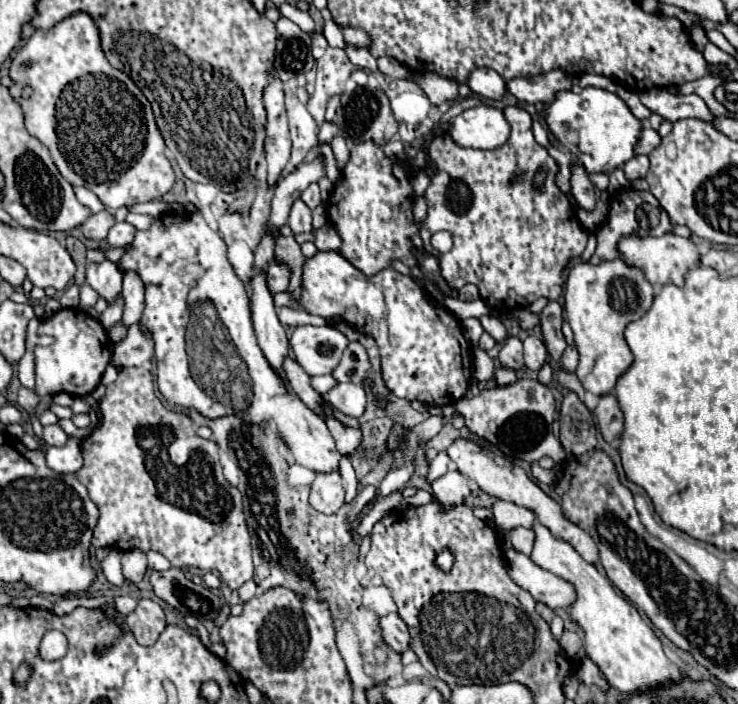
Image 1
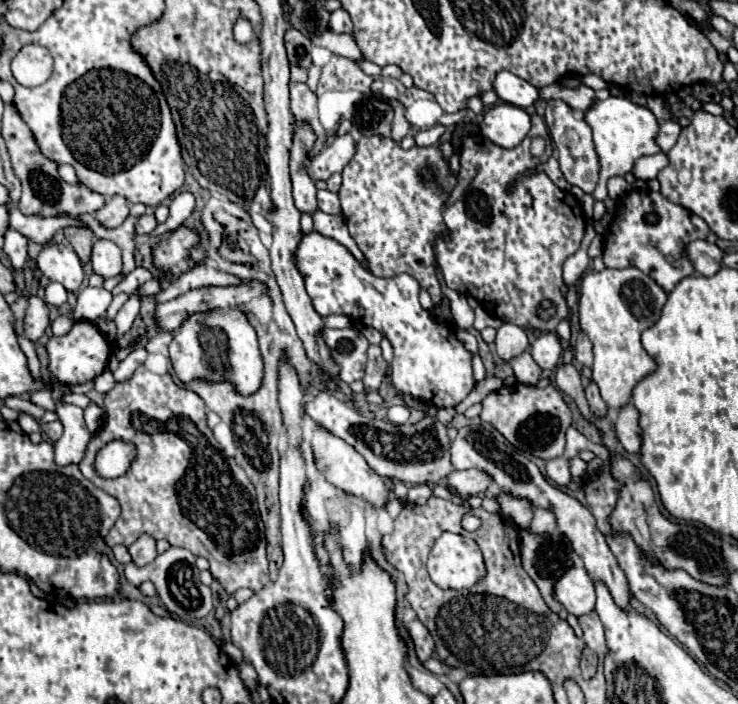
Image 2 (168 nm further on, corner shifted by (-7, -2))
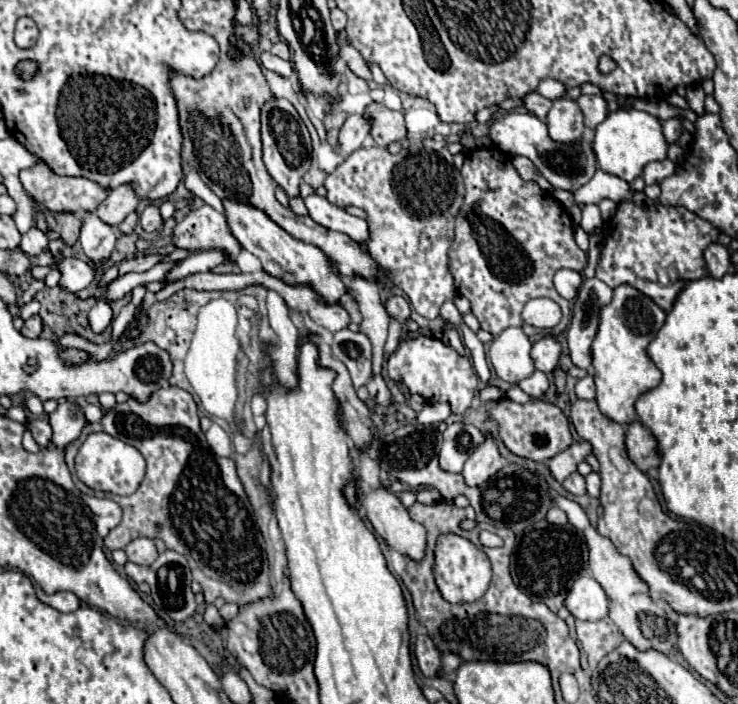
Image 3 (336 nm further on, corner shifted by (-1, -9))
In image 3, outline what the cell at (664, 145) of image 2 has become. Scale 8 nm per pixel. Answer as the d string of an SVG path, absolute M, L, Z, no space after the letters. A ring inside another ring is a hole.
M674 117L674 119L668 119L668 121L662 123L662 131L664 131L664 137L666 137L668 145L672 145L672 143L678 141L682 129L684 129L684 127L682 127L680 119L676 119L676 117Z

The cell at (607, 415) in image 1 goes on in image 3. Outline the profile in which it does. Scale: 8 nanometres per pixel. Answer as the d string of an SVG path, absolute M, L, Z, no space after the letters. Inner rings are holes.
M638 419L628 423L628 429L626 429L626 453L628 453L630 461L640 471L648 471L650 467L658 467L658 463L660 463L658 453L656 453L656 441L650 435L650 431Z

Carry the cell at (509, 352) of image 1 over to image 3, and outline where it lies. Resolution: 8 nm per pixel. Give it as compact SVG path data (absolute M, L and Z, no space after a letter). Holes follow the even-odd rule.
M534 371L530 377L522 379L518 383L518 387L522 391L526 391L532 399L540 399L540 397L544 397L544 393L548 389L548 379L546 379L546 375L542 371Z

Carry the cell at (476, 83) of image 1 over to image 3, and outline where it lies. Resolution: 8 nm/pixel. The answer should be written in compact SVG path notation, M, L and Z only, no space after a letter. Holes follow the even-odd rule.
M534 91L534 93L528 93L526 97L522 97L522 107L524 107L526 111L534 113L534 115L536 115L536 117L540 117L540 119L544 119L544 117L546 117L546 113L548 113L550 105L552 105L552 101L548 101L546 97L538 95L536 91Z

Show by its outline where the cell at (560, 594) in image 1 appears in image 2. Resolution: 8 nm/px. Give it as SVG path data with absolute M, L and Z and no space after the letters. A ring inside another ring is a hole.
M570 567L568 574L556 582L556 600L574 616L592 612L596 604L596 590L588 570L584 567Z

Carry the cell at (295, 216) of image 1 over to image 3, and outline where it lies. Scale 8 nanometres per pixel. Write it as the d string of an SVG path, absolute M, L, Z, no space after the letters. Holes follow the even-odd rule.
M272 99L262 107L262 151L264 151L266 169L270 177L276 181L276 185L282 187L288 197L298 197L302 175L310 167L312 141L304 121L300 119L298 111L290 101Z

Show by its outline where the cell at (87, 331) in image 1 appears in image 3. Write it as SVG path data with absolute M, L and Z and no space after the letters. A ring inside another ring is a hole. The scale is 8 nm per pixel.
M66 349L62 351L62 361L66 361L66 365L78 365L78 361L86 361L86 351L82 349Z

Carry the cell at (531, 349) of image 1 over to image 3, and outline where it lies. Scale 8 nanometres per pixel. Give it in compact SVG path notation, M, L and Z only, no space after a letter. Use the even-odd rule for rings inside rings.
M542 337L538 339L534 345L532 345L532 361L534 361L534 367L542 373L552 373L558 365L558 359L560 359L560 343L552 337Z

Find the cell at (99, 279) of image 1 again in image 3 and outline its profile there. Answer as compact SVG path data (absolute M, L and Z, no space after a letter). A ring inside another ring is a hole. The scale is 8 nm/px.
M86 213L86 221L80 229L80 245L94 265L104 265L110 259L116 237L118 233L114 227L102 223L94 213Z

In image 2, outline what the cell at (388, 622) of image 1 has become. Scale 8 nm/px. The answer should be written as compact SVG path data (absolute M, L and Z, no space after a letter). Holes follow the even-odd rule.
M420 620L408 622L406 628L408 628L408 632L410 632L412 640L414 640L414 648L416 648L418 660L420 662L426 662L434 654L434 640L432 640L428 628Z

